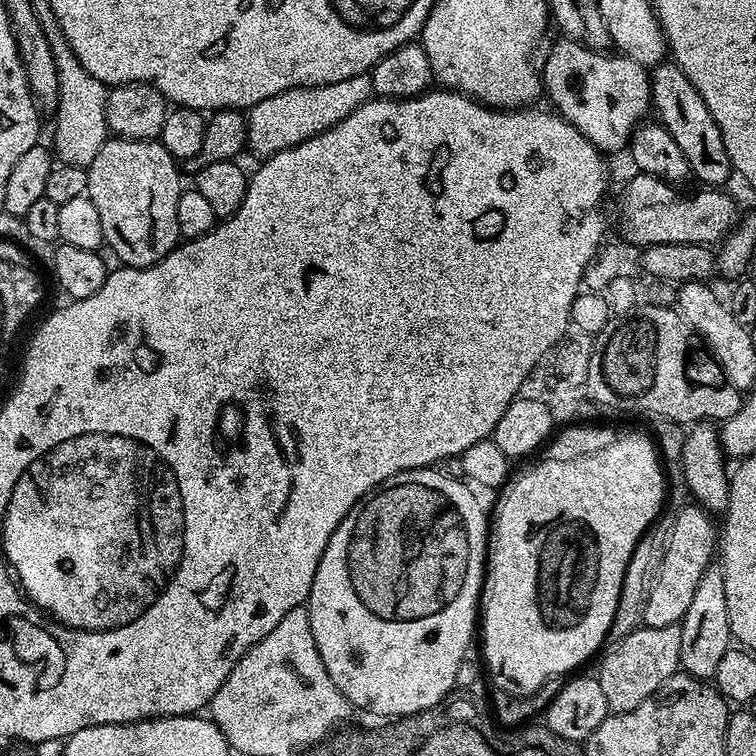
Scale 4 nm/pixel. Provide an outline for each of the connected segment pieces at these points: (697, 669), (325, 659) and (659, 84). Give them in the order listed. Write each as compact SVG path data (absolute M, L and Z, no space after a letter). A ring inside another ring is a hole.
M713 566L704 571L697 589L694 590L694 599L679 626L682 634L681 669L694 678L711 681L718 670L718 662L734 644L730 630L730 610L726 610L726 578L723 567Z
M435 467L415 468L394 474L379 484L348 511L342 522L338 522L338 530L334 530L330 536L330 542L326 544L326 550L318 562L306 607L318 654L322 654L322 662L334 686L338 686L353 709L365 708L376 716L388 716L384 718L413 716L415 712L440 703L456 688L458 666L469 655L468 643L472 640L472 631L478 628L478 605L482 600L482 585L486 580L486 545L490 535L490 520L480 500L481 497L471 492L464 480L446 478Z
M661 62L651 69L652 77L652 108L657 112L659 123L670 130L670 138L678 142L682 154L686 154L688 171L697 176L704 186L724 186L728 175L734 169L728 162L728 155L722 142L722 130L718 130L718 122L706 110L706 102L702 102L702 94L694 90L694 82L682 74L682 70L674 62Z

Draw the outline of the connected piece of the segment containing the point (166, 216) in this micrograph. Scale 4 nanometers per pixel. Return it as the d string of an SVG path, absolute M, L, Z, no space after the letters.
M108 138L88 165L86 195L98 209L105 245L121 265L149 268L170 254L181 239L178 230L178 198L181 169L159 139Z

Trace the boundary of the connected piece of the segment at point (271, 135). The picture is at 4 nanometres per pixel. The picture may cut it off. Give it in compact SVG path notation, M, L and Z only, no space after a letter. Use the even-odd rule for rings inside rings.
M368 74L342 78L342 82L334 82L317 88L291 88L282 94L274 94L274 98L266 98L247 109L246 143L260 155L260 158L273 156L330 130L338 122L354 114L358 106L373 99L373 96L372 77Z

